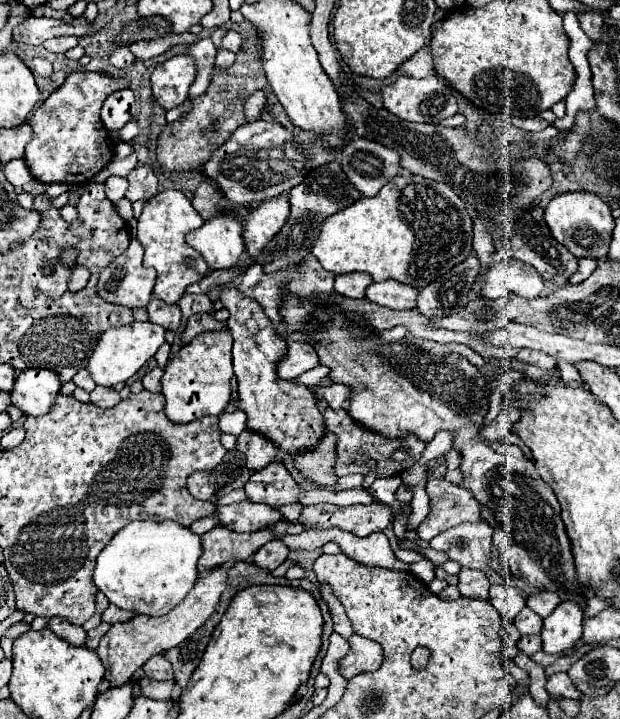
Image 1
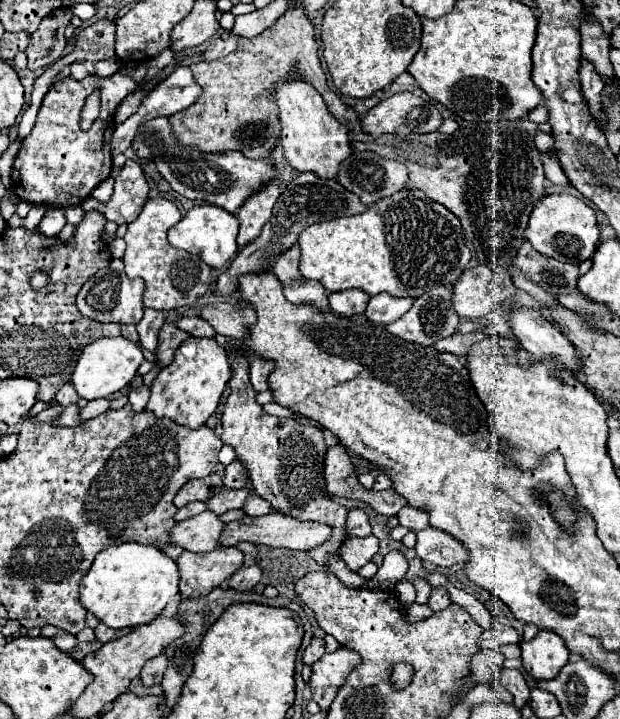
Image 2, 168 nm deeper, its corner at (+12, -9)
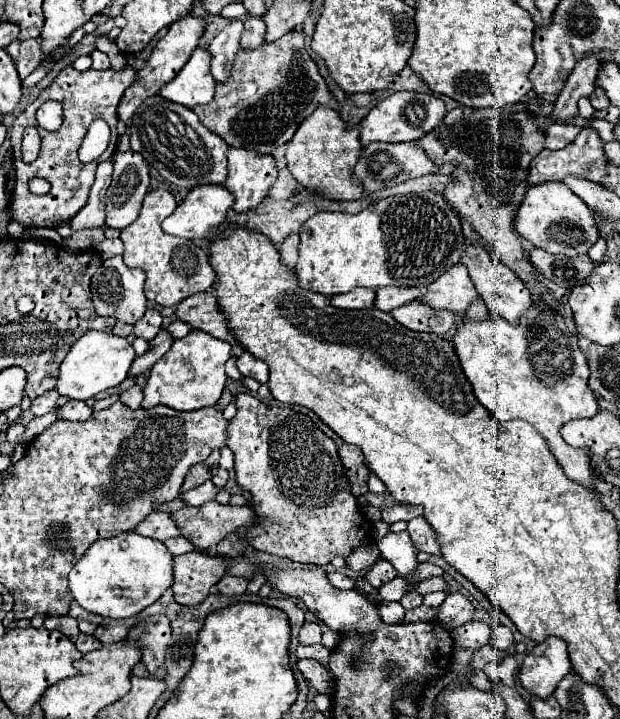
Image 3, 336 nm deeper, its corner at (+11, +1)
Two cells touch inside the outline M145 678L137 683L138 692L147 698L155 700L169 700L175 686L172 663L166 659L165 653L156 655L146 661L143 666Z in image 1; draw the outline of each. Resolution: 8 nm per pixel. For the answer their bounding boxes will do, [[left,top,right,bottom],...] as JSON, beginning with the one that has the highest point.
[[142,653,175,682],[137,677,175,700]]

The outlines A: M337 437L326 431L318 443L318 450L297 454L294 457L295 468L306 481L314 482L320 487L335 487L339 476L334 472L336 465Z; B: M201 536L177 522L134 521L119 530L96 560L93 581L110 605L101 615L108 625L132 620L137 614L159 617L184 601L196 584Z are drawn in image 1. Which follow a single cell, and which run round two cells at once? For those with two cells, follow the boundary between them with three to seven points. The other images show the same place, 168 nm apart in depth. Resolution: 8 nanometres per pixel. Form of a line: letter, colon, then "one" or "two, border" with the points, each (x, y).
A: one
B: two, border (110, 605), (113, 604), (122, 609), (131, 610), (135, 614)

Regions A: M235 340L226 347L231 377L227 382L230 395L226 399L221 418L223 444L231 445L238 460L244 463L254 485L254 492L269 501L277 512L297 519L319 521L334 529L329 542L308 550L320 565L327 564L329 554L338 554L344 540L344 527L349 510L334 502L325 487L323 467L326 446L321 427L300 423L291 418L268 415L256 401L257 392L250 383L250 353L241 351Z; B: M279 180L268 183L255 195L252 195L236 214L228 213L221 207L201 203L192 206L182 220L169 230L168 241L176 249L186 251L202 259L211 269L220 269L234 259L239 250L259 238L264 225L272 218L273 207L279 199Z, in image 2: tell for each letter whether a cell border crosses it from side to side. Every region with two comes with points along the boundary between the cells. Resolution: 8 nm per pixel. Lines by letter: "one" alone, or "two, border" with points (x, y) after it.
A: one
B: two, border (236, 214), (238, 232), (235, 241), (239, 249)

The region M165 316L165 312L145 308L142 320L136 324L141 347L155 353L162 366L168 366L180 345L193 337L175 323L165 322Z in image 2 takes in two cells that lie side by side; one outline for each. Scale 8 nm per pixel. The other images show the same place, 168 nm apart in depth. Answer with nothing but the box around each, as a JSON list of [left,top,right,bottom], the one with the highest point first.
[[136,308,166,353],[155,322,193,366]]

